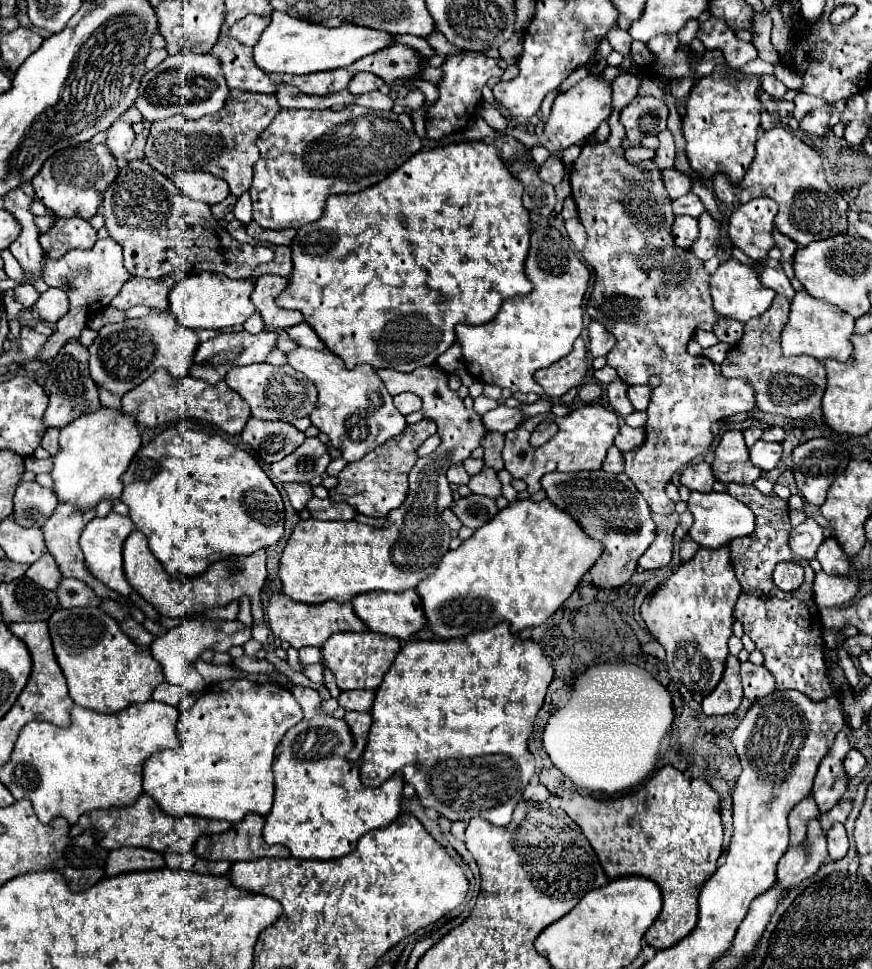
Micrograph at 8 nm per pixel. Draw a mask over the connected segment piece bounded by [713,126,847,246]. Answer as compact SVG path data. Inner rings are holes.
M781 126L763 132L755 146L757 156L739 184L731 184L727 174L717 174L713 178L713 192L719 200L745 204L757 196L773 198L779 204L777 230L799 242L799 246L805 246L811 240L831 238L847 230L847 202L841 198L841 194L829 188L821 166L821 156L813 148Z

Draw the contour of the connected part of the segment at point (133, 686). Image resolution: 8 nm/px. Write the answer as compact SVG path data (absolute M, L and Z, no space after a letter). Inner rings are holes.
M59 608L51 618L49 618L49 632L55 648L57 662L67 678L69 692L75 704L81 704L85 708L93 708L103 714L115 714L131 704L151 700L151 692L165 682L161 664L153 658L153 654L145 648L135 646L127 634L121 630L121 626L105 614L101 608Z

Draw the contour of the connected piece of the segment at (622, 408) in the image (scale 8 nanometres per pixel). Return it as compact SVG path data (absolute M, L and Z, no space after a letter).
M617 378L617 414L625 418L625 416L629 416L631 412L635 412L635 410L633 410L633 406L631 406L629 398L627 398L627 384Z

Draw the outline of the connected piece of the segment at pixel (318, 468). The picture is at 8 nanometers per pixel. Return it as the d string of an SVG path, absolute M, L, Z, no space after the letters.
M307 438L293 454L271 464L271 472L279 482L305 484L323 476L331 456L319 438Z

